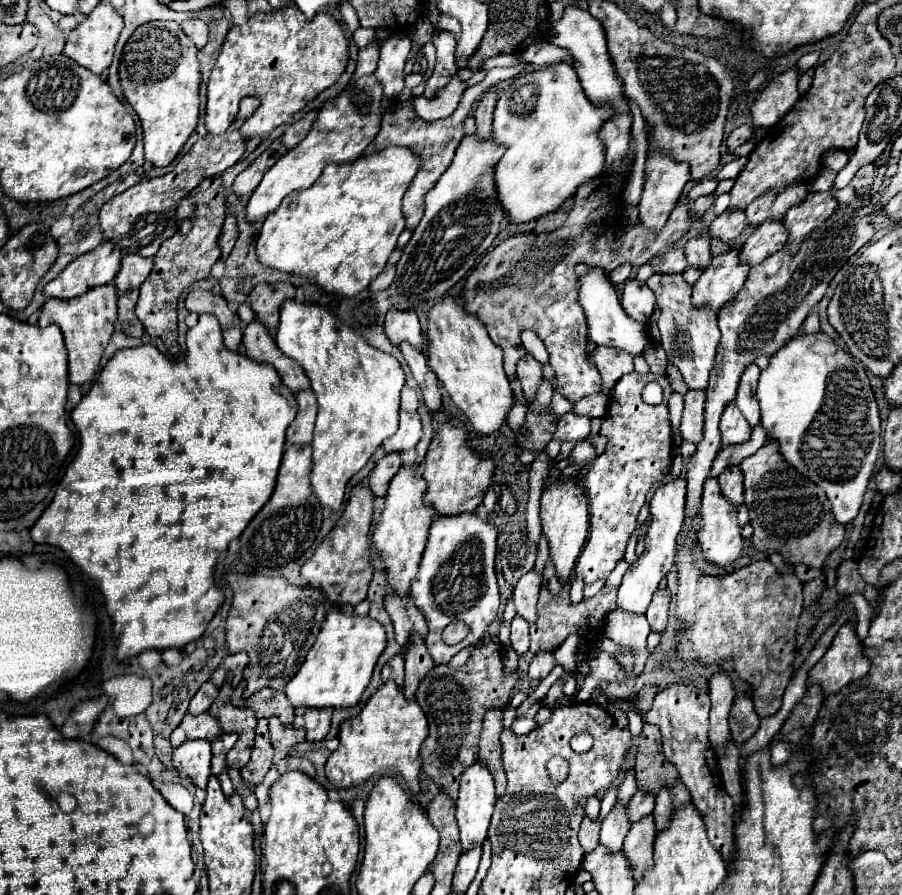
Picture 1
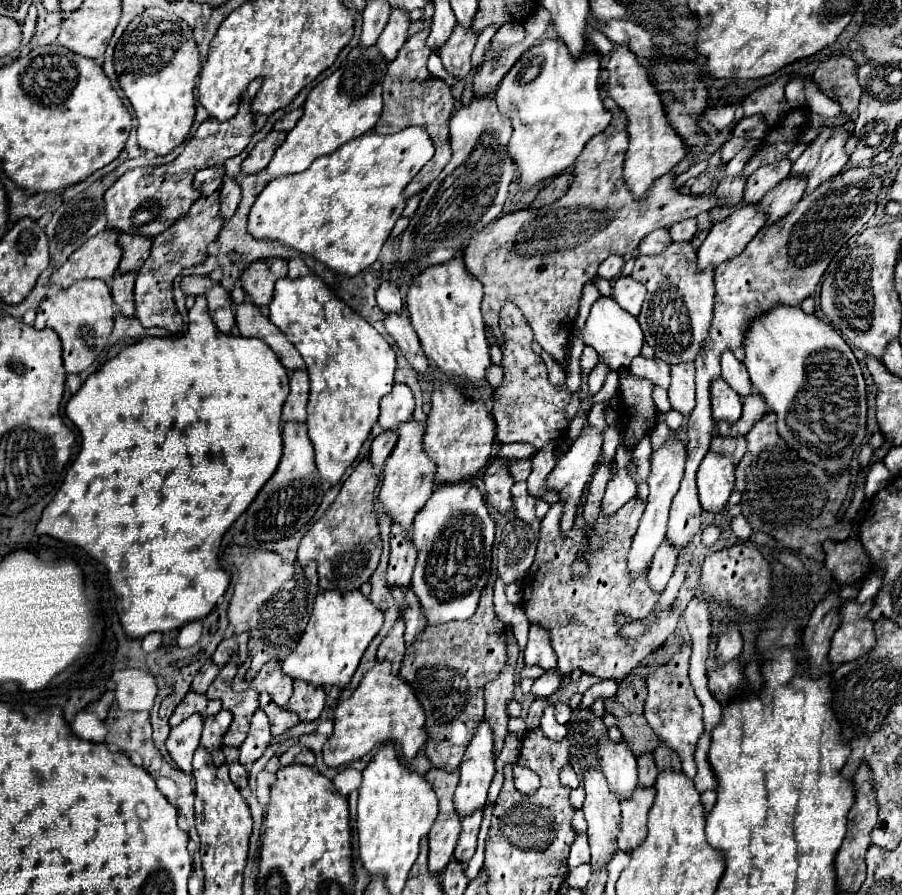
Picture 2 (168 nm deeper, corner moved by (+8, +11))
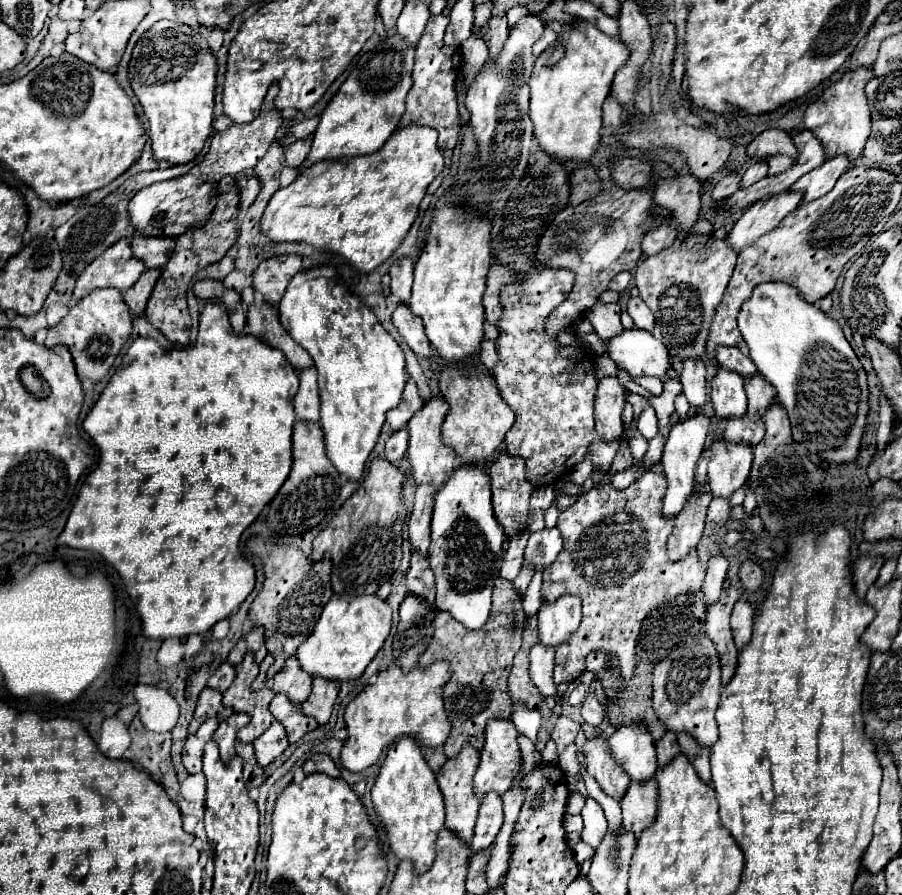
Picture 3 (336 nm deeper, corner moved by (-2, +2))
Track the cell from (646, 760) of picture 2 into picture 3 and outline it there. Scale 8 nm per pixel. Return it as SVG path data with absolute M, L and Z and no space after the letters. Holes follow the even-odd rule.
M666 732L666 736L660 742L656 742L656 754L658 754L658 770L664 768L668 762L672 762L672 758L680 754L674 732Z

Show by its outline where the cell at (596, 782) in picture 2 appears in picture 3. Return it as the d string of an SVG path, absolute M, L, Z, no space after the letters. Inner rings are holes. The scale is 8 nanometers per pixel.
M592 738L584 746L584 756L586 756L586 772L600 784L600 788L610 796L610 798L624 798L624 790L630 786L628 774L616 766L614 758L610 756L608 742L602 738Z

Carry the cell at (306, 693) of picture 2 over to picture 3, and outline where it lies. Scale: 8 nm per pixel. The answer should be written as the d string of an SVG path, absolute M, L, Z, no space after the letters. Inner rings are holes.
M314 678L312 692L310 692L308 700L302 704L302 714L316 718L316 722L320 726L324 726L332 716L336 696L338 696L338 684L336 682L328 682L324 678Z

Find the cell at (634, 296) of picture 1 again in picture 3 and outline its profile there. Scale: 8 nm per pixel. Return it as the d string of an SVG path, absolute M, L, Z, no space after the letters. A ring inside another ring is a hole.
M640 296L628 300L628 314L638 328L642 328L642 330L654 328L654 314L650 312L650 308L646 306L646 302Z

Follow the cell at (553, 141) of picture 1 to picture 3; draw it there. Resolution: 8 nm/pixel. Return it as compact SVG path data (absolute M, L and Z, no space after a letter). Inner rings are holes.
M582 22L578 28L564 32L556 38L536 60L530 86L530 120L534 124L534 138L538 146L558 162L578 162L584 164L600 146L600 128L602 128L602 104L610 94L610 86L618 68L628 60L628 48L622 40L606 36L596 26Z

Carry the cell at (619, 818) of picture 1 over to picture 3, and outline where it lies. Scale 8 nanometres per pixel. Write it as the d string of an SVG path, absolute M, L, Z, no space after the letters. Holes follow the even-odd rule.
M622 726L610 740L612 758L634 782L648 782L656 774L656 748L644 726Z

